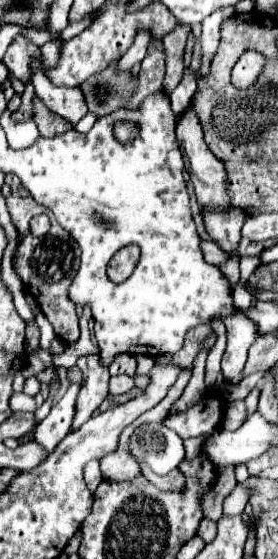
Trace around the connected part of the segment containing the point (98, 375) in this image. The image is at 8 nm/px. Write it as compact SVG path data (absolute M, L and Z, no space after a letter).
M98 354L78 358L78 366L82 370L82 388L76 398L76 414L70 430L78 430L108 396L110 374L100 366Z

